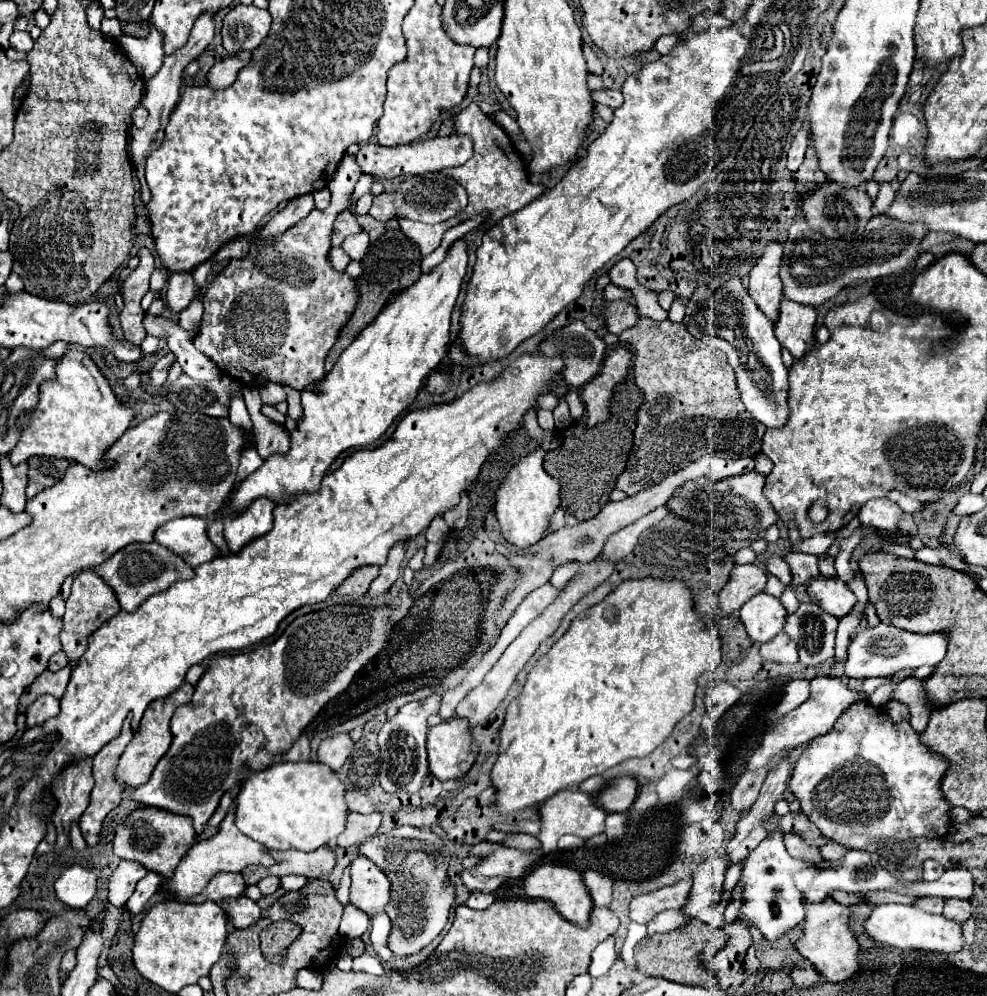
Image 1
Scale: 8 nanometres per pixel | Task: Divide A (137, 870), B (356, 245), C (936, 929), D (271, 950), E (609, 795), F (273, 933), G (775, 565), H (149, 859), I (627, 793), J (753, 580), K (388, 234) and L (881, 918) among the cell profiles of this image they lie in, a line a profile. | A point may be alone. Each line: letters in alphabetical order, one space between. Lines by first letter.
A
B
C L
D F
E I
G
H
J
K

